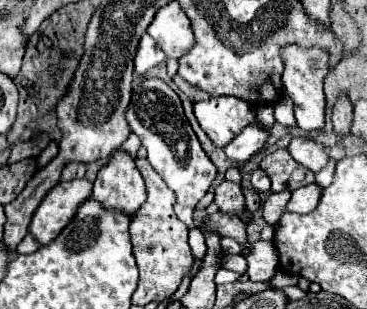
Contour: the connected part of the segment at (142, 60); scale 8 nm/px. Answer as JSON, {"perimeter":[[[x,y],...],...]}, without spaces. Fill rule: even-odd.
{"perimeter":[[[142,35],[138,49],[136,49],[136,57],[134,57],[134,65],[136,65],[136,73],[142,75],[146,73],[150,67],[156,67],[158,63],[162,63],[166,57],[162,55],[162,51],[158,49],[158,45],[154,43],[154,39],[150,39],[150,35]]]}

